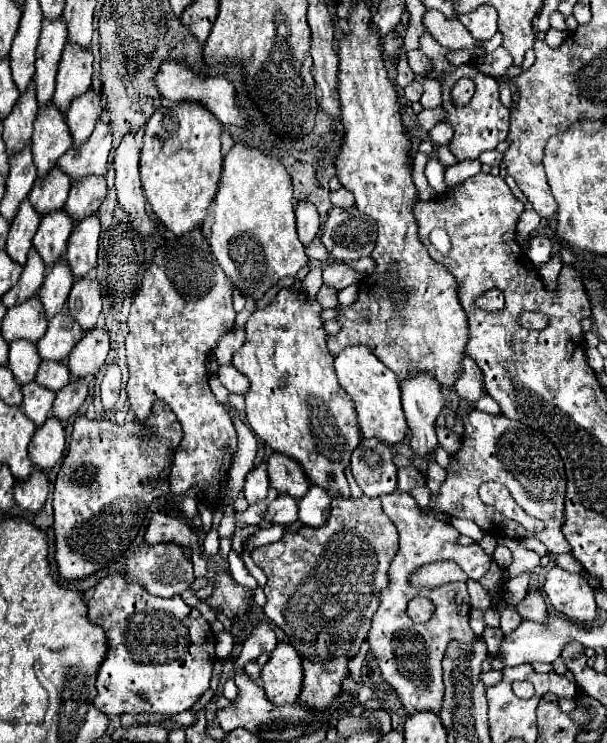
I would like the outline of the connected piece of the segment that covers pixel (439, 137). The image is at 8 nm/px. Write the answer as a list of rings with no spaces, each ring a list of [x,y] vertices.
[[[440,122],[440,124],[436,124],[436,126],[428,132],[428,136],[430,136],[430,142],[432,142],[434,146],[448,144],[448,142],[450,142],[450,138],[452,138],[452,128],[450,128],[448,124]]]

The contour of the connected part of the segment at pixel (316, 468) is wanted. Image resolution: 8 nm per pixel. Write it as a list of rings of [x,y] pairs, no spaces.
[[[282,288],[270,306],[256,310],[246,322],[246,342],[240,352],[234,354],[234,368],[250,380],[250,390],[246,398],[246,420],[256,436],[260,436],[274,452],[280,452],[294,462],[298,462],[312,486],[320,486],[336,496],[350,498],[350,488],[346,480],[346,466],[350,464],[350,454],[360,444],[360,428],[356,414],[352,412],[352,400],[338,384],[334,374],[334,356],[326,348],[326,332],[320,320],[320,310],[316,302],[298,300],[298,292]]]

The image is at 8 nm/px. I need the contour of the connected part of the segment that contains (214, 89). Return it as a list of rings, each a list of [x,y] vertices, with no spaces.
[[[164,62],[160,66],[160,72],[156,76],[156,86],[160,90],[160,94],[176,104],[180,102],[198,102],[204,108],[208,108],[208,112],[212,112],[222,124],[246,124],[246,116],[242,114],[242,110],[236,106],[234,100],[234,86],[226,80],[226,78],[202,78],[192,74],[186,66],[178,64],[178,62]]]

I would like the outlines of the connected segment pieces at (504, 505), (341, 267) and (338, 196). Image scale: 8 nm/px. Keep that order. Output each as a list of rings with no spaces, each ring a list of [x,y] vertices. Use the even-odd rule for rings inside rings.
[[[488,482],[488,484],[480,486],[480,498],[484,504],[496,508],[506,518],[512,518],[522,524],[522,508],[516,504],[512,494],[508,494],[508,490],[504,486],[500,486],[496,482]]]
[[[332,262],[324,268],[324,284],[334,286],[336,290],[342,290],[350,284],[356,284],[360,280],[360,274],[346,266],[344,262]]]
[[[346,188],[330,192],[330,200],[332,200],[334,206],[340,206],[340,208],[348,208],[348,206],[354,204],[354,198],[352,198],[352,194]]]

